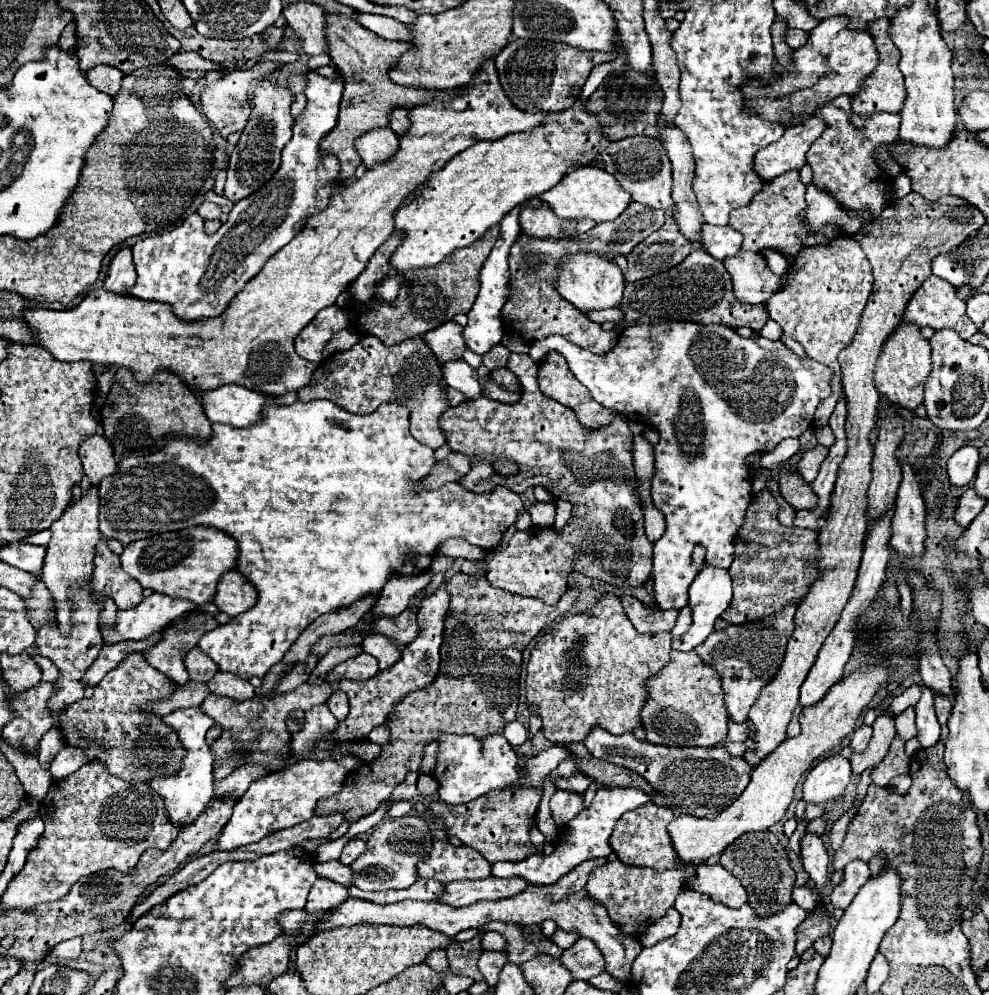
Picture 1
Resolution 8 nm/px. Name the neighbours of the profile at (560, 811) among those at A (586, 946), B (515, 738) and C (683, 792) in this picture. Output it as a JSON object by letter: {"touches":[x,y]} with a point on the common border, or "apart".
{"A":"apart","B":"apart","C":"apart"}

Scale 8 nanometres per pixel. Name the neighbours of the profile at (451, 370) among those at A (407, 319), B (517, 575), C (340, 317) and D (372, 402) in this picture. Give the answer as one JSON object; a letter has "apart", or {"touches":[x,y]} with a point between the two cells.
{"A":"apart","B":{"touches":[473,398]},"C":"apart","D":{"touches":[442,373]}}

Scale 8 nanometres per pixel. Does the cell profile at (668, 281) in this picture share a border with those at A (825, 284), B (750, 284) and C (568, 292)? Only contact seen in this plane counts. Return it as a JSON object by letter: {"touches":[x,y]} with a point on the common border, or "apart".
{"A":{"touches":[766,311]},"B":{"touches":[733,290]},"C":{"touches":[622,295]}}

